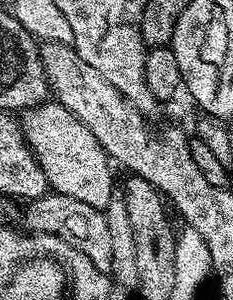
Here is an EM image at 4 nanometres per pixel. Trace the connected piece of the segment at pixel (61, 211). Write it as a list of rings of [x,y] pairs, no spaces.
[[[50,191],[37,200],[24,205],[25,224],[30,233],[56,236],[69,248],[74,248],[85,256],[86,261],[98,272],[111,270],[111,233],[107,231],[107,218],[102,209],[87,206],[79,198],[67,198],[67,194]]]

